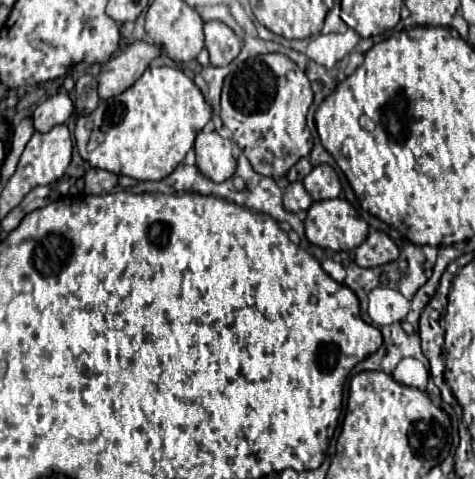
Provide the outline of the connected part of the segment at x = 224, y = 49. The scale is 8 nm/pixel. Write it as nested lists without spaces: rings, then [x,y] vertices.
[[[206,22],[204,34],[212,66],[228,66],[240,54],[242,42],[224,22]]]

